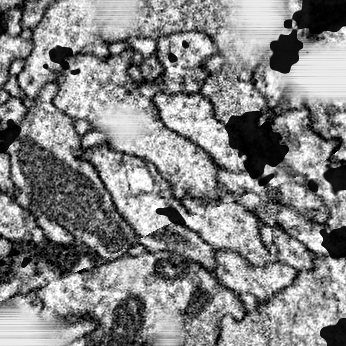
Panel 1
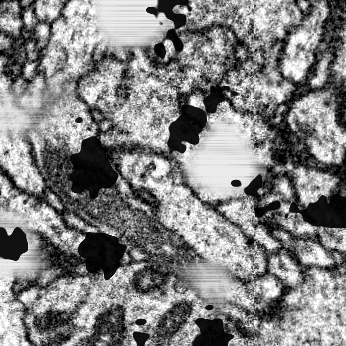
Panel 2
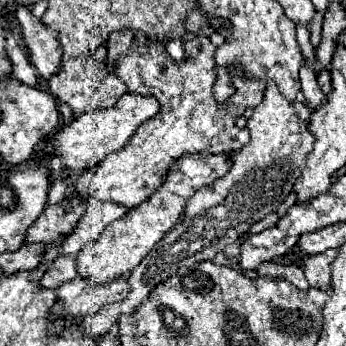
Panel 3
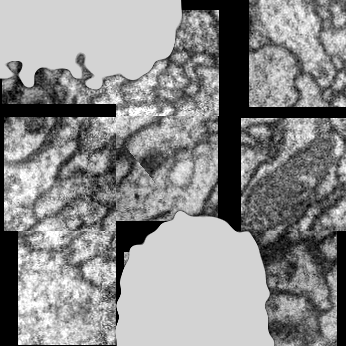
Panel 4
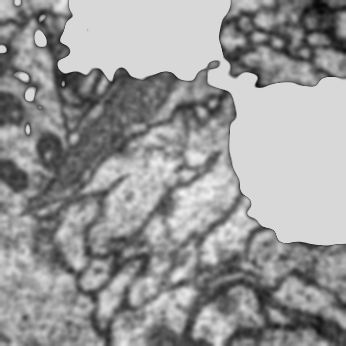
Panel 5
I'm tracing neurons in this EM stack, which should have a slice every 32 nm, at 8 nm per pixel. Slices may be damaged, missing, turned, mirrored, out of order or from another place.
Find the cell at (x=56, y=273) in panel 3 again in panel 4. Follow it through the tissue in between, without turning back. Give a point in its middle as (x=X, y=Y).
(x=83, y=248)

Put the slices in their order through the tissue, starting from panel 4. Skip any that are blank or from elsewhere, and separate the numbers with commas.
4, 1, 5, 2, 3

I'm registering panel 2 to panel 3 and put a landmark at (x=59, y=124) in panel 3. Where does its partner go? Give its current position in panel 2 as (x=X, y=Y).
(x=286, y=124)

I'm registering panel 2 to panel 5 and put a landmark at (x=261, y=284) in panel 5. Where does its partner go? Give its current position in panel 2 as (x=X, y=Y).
(x=285, y=100)

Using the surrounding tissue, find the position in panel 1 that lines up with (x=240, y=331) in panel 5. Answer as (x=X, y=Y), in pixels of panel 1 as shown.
(x=316, y=127)

